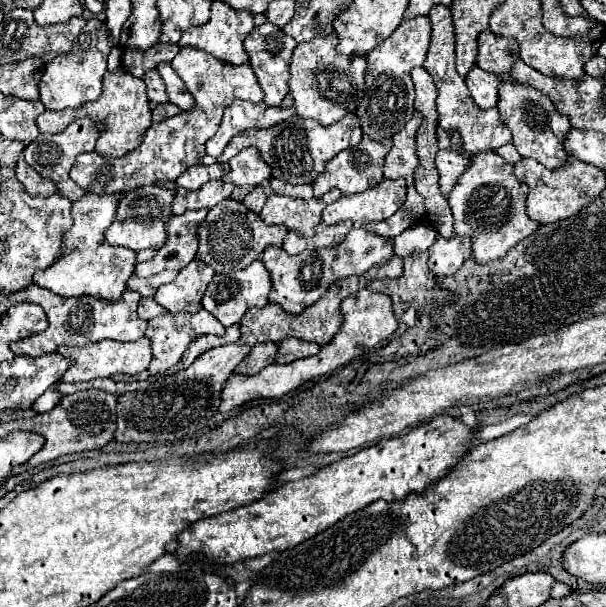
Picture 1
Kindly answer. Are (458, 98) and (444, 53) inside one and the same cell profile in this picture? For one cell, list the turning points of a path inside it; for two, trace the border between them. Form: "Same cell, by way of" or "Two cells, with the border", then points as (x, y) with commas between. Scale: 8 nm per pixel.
Same cell, by way of (462, 94), (453, 76), (451, 63)

